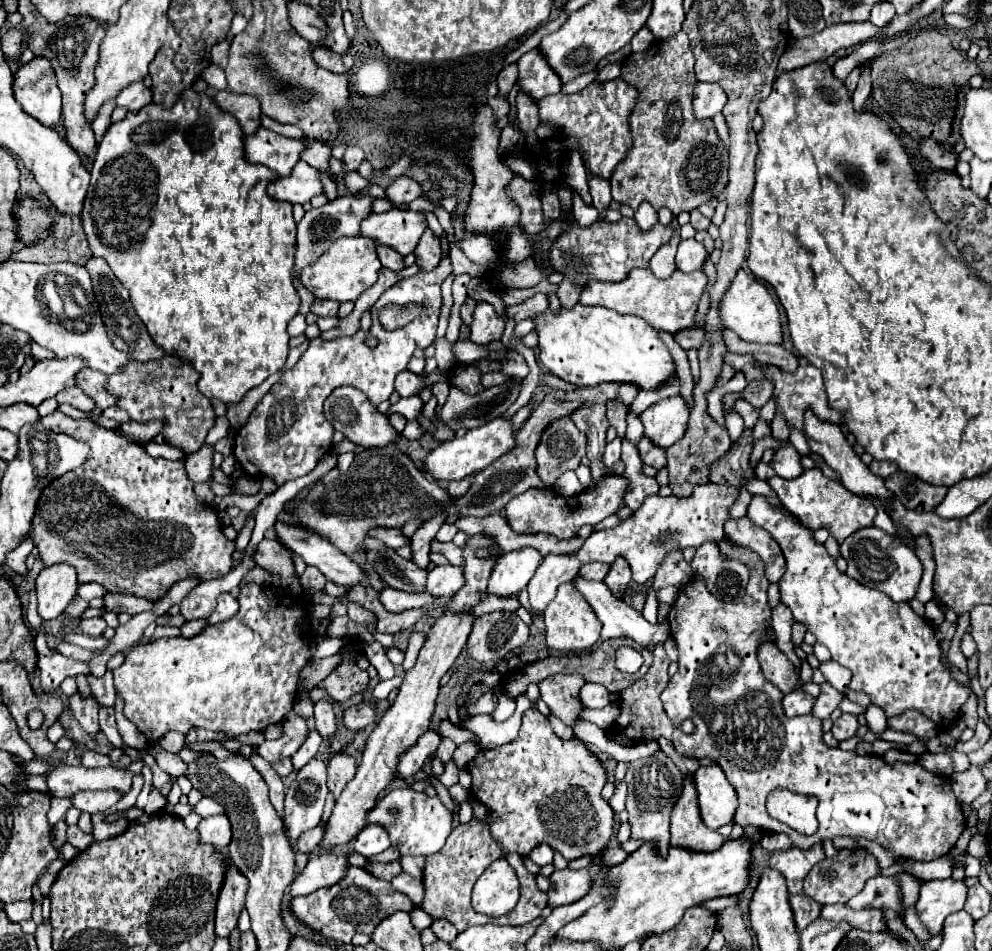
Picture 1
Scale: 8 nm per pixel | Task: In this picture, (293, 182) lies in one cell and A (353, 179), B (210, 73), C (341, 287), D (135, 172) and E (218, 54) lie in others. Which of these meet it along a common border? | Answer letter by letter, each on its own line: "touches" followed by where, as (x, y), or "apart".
A: apart
B: apart
C: apart
D: touches (272, 197)
E: apart

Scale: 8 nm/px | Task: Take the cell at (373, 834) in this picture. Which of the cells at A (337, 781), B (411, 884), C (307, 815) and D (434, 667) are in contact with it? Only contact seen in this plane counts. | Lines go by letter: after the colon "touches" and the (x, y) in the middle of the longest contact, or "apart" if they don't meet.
A: apart
B: apart
C: apart
D: touches (358, 832)

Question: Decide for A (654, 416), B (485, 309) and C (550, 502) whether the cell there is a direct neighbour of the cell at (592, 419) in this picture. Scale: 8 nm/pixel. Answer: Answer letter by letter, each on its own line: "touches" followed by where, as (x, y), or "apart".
A: apart
B: apart
C: touches (599, 481)

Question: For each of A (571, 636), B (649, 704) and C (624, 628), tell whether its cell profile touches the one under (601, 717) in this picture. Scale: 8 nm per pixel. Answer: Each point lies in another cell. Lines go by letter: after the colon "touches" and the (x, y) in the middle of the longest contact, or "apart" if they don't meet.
A: apart
B: touches (616, 717)
C: apart

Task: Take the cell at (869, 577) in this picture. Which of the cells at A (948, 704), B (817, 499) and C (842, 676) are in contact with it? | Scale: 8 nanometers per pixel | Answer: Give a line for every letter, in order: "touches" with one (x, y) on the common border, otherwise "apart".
A: touches (875, 589)
B: touches (855, 531)
C: apart

